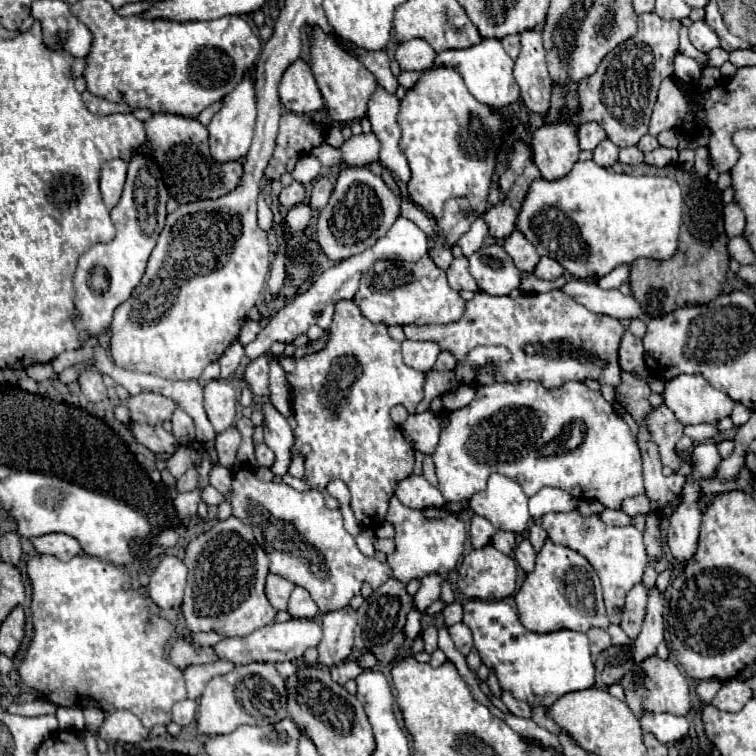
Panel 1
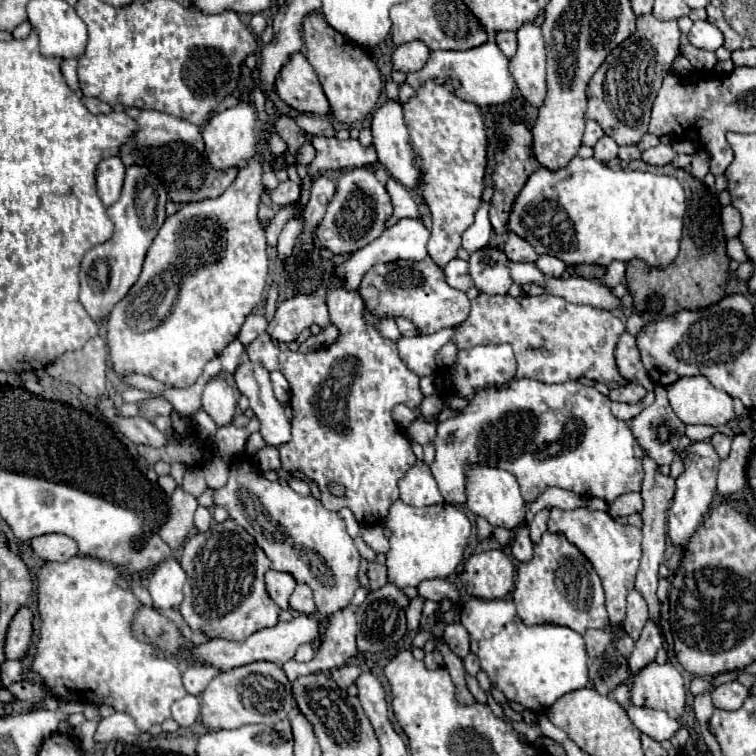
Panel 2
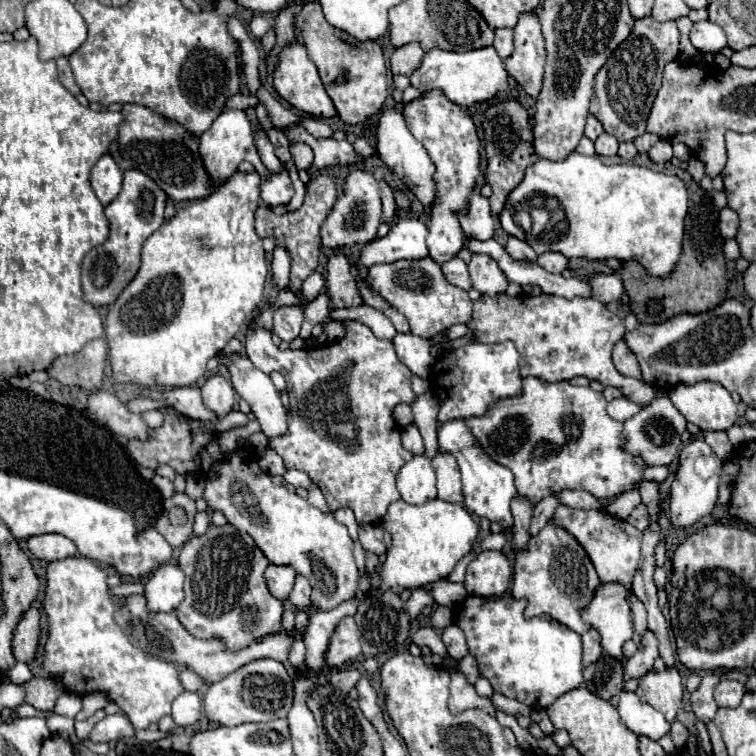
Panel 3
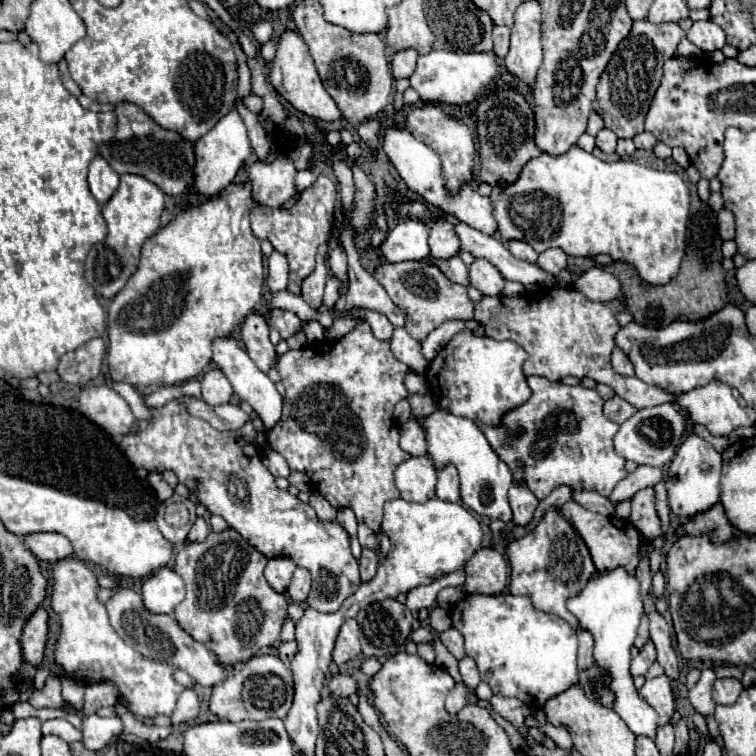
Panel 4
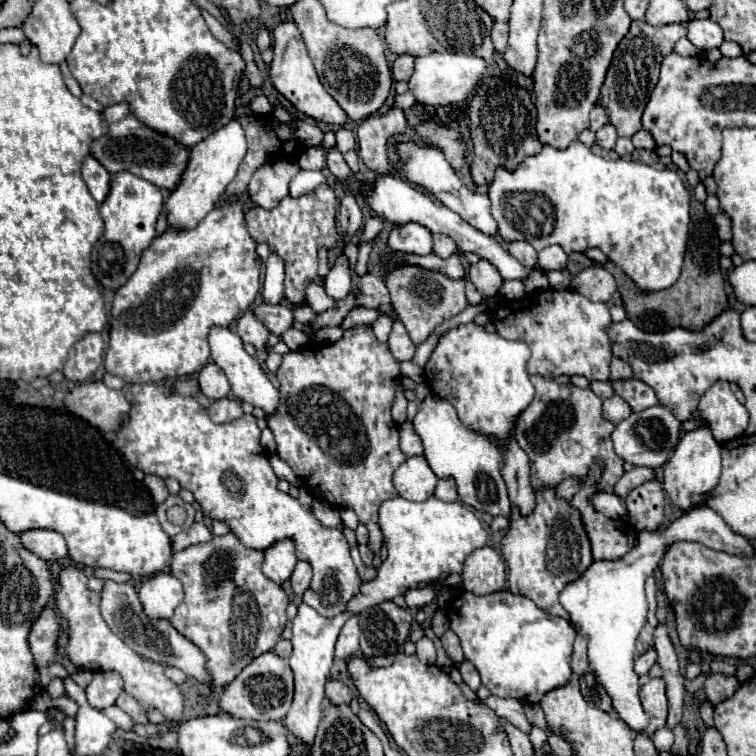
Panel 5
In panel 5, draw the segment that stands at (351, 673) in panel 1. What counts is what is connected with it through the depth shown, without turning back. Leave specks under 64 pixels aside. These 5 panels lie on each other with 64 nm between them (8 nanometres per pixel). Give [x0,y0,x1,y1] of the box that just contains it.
[326,680,354,704]

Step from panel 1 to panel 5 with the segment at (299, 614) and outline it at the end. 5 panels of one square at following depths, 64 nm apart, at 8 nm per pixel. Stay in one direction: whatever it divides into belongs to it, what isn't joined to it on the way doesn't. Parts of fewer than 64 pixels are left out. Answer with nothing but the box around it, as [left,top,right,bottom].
[290,562,312,596]

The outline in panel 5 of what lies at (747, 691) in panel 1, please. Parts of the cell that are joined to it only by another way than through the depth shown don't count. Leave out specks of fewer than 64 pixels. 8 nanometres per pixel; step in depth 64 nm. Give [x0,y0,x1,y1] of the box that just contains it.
[704,674,740,704]

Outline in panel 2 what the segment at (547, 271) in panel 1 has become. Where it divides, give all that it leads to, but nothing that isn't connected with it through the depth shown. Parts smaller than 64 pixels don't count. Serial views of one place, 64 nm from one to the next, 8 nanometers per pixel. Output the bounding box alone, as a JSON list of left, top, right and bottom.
[536,254,566,278]

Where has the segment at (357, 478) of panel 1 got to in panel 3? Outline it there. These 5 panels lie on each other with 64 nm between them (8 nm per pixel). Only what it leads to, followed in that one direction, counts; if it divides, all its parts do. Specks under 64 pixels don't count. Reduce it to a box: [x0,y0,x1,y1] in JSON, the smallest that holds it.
[246,254,418,524]

